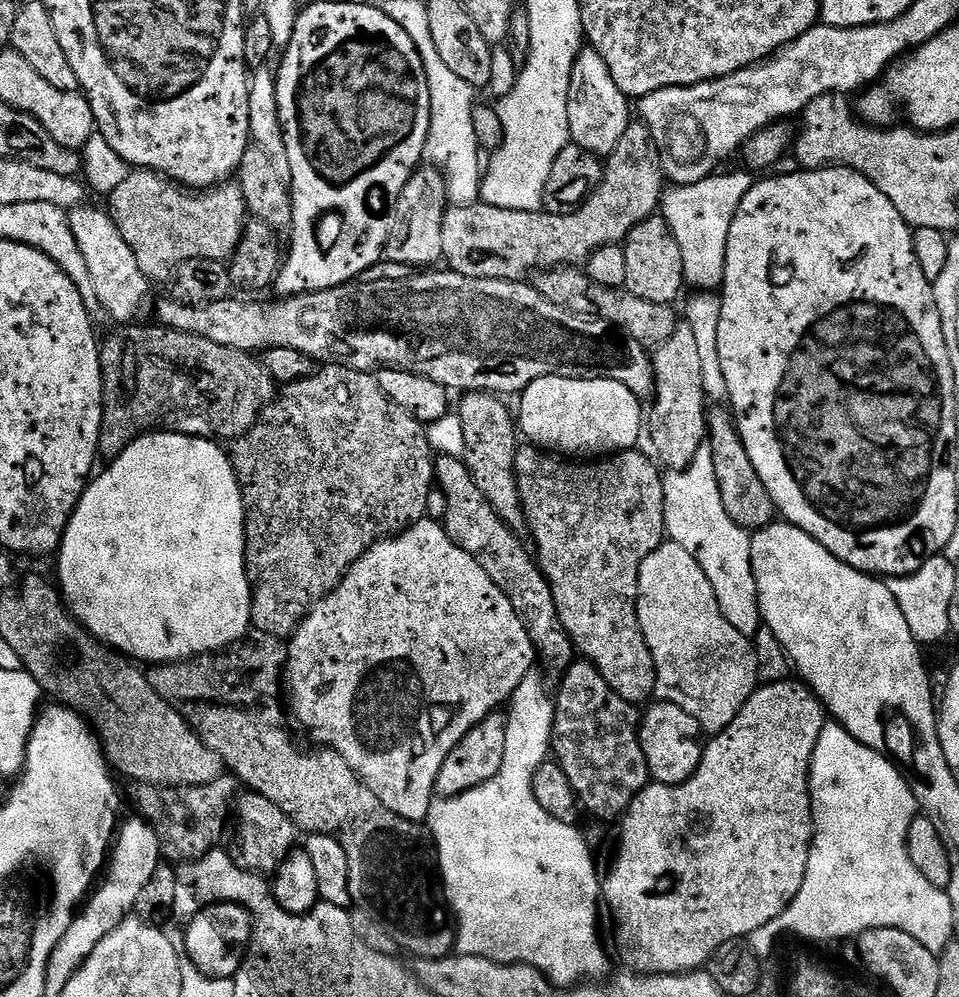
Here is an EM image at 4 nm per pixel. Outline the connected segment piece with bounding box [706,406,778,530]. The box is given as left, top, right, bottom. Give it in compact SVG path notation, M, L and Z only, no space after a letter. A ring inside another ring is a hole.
M724 406L707 413L708 434L706 447L714 458L714 472L718 474L718 490L722 490L722 502L726 505L726 514L738 522L738 526L749 530L764 528L777 519L776 504L770 498L762 478L758 478L758 470L754 470L754 462L750 462L750 454L746 454L746 446L742 446L742 438L736 429L736 421L729 409Z

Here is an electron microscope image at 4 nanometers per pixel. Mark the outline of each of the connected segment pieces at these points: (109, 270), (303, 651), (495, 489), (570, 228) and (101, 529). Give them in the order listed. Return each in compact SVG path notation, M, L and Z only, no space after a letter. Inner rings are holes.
M81 206L68 212L68 225L78 242L78 250L82 250L82 258L86 258L86 266L90 269L90 279L94 281L94 294L101 309L116 319L120 326L128 326L144 308L148 300L150 281L142 270L138 270L138 258L134 258L134 250L126 246L126 238L112 221L111 215L100 208Z
M432 518L411 524L400 535L389 536L387 540L380 540L370 550L366 550L366 554L362 554L352 564L352 569L344 575L339 586L305 616L291 637L287 649L286 680L287 683L288 680L292 683L292 708L296 711L301 726L317 740L317 745L333 748L339 756L346 758L349 766L394 814L417 822L427 821L428 811L436 796L438 770L442 770L442 762L446 762L450 750L454 750L454 746L458 746L458 742L466 738L475 724L480 724L486 717L493 715L500 703L501 707L511 700L518 682L534 666L532 639L522 618L518 618L510 598L506 598L494 578L490 578L490 574L486 574L486 570L478 566L476 559L466 554L466 550L462 550L448 537L443 523Z
M469 392L463 397L458 408L462 418L462 438L464 439L464 465L470 470L478 490L486 494L486 502L494 506L498 518L506 522L510 531L517 534L528 532L528 519L522 506L522 498L516 481L516 453L518 443L518 424L514 412L503 404L499 395L491 392Z
M643 122L629 123L626 134L618 141L618 146L606 157L604 176L598 187L592 189L587 200L579 208L565 210L559 214L551 210L523 212L522 210L502 210L483 202L458 204L449 207L442 222L442 250L447 267L461 272L475 280L520 280L529 272L551 270L565 266L583 265L596 251L607 244L623 245L630 230L638 222L657 215L666 191L666 177L660 167L660 151L654 142L654 134Z
M156 430L141 436L123 454L115 457L109 463L112 465L100 477L97 475L89 483L68 519L58 555L55 557L56 572L60 575L58 591L68 611L93 638L125 657L133 656L128 657L133 661L145 660L145 665L155 666L170 664L173 660L188 660L191 656L215 654L231 649L249 635L252 622L252 587L244 561L244 499L229 453L225 449L223 452L215 442L217 443L212 438L184 436L180 432L167 430Z

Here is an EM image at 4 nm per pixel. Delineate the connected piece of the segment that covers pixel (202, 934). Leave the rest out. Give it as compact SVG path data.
M217 902L201 908L191 917L188 932L183 933L183 951L188 952L187 959L207 976L216 976L219 980L235 977L240 963L248 955L248 945L252 943L252 925L254 923L251 912L245 910L241 904Z

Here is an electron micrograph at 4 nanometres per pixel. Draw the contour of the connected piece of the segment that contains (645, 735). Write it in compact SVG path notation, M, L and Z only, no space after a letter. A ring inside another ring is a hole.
M669 700L655 703L649 703L638 720L640 745L642 754L646 754L648 775L658 784L684 784L696 773L704 757L705 741L700 740L702 729L694 717L682 710L682 706L674 706Z

